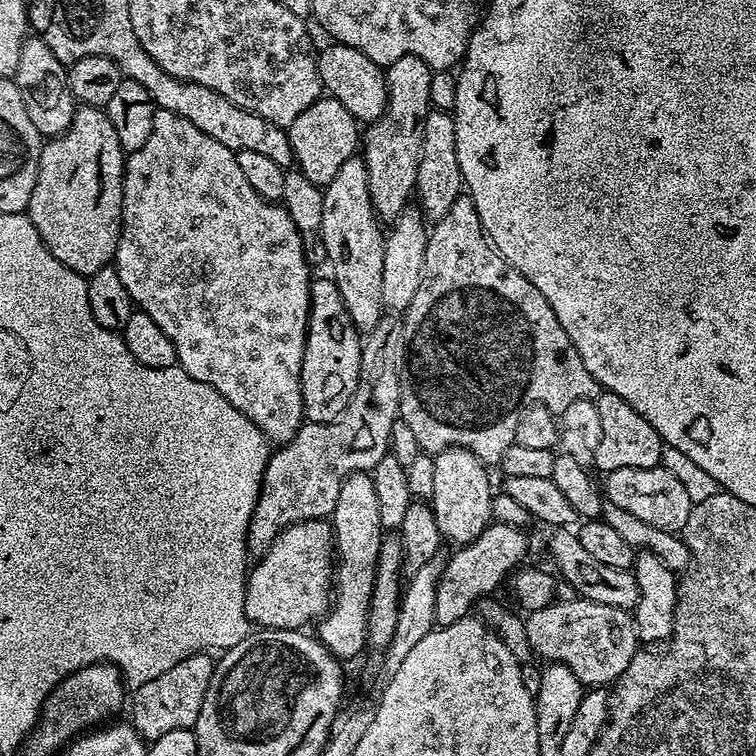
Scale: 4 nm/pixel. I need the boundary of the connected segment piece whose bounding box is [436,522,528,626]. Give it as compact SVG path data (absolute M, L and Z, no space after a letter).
M489 523L470 543L457 547L456 553L447 557L444 573L436 591L437 625L453 624L469 615L480 601L491 597L500 583L525 563L524 555L528 552L528 536L523 527Z

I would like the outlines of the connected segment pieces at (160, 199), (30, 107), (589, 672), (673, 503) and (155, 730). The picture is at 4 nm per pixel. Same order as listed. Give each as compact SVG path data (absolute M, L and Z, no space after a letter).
M157 108L154 114L154 130L150 130L150 138L139 150L130 153L124 170L124 220L120 223L120 241L116 247L114 267L118 278L122 278L122 286L126 286L126 294L130 294L133 305L139 311L150 314L154 322L162 329L162 334L174 342L176 363L184 369L190 378L198 382L206 382L228 404L242 413L249 422L264 432L265 438L273 445L279 446L290 442L296 436L300 425L305 423L304 403L300 389L302 374L302 354L306 346L308 333L308 311L310 310L310 288L314 279L308 273L310 257L304 250L304 239L294 226L288 211L279 203L263 200L246 182L246 174L242 174L242 166L238 166L236 153L231 152L222 142L214 142L210 134L202 134L194 122L182 118L165 108Z
M32 34L25 39L18 54L14 79L22 94L22 106L26 106L26 114L41 137L51 138L68 131L78 107L77 101L72 99L72 91L68 89L68 68L39 36Z
M583 598L572 602L555 601L542 610L527 613L524 625L533 653L537 657L545 656L545 661L553 664L570 666L570 670L574 670L580 683L585 686L608 686L619 680L638 651L638 629L633 613L627 608L606 606L602 602L590 602Z
M663 466L654 468L623 468L607 473L603 477L603 493L607 503L618 506L634 518L642 518L650 526L658 526L658 530L666 530L673 534L679 533L686 526L692 513L693 502L681 482Z
M199 652L190 658L182 658L178 666L166 670L166 674L158 674L158 678L146 682L146 686L131 693L130 723L139 736L151 742L162 738L162 734L170 734L170 730L195 729L196 719L202 710L202 698L206 698L206 690L212 677L214 660L210 657L208 652Z

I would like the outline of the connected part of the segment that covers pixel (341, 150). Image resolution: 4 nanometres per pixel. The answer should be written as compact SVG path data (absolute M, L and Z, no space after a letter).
M327 94L321 95L320 99L314 101L294 122L286 129L290 138L290 146L294 150L295 167L310 182L321 186L329 184L342 170L342 162L346 162L351 156L357 155L362 144L362 128L357 120L338 102Z

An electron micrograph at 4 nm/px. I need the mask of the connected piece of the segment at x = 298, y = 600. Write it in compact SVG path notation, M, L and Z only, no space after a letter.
M327 519L307 520L281 528L272 545L251 565L244 586L244 618L260 628L303 629L304 624L319 621L334 599L334 537Z

